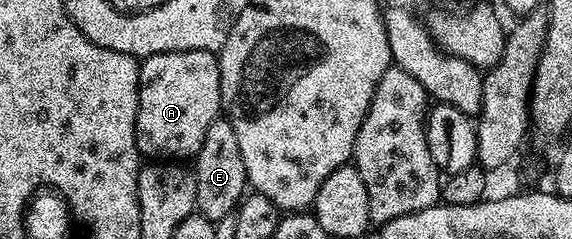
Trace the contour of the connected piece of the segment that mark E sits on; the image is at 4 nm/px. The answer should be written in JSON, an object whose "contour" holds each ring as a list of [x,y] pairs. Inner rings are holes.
{"contour":[[[226,118],[215,120],[209,130],[205,130],[205,142],[201,142],[201,150],[193,157],[193,171],[197,186],[195,206],[198,215],[216,222],[238,209],[249,185],[245,162],[241,162],[241,146],[237,146],[237,133]]]}

